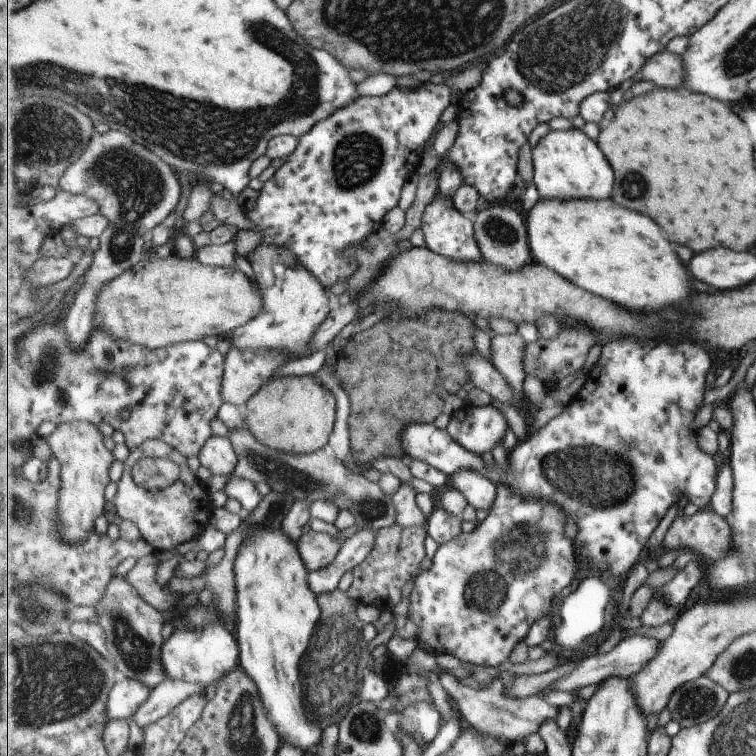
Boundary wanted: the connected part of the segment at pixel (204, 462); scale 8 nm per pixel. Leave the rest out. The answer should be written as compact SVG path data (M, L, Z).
M212 436L200 454L201 465L208 468L211 474L233 476L239 464L236 449L230 438Z

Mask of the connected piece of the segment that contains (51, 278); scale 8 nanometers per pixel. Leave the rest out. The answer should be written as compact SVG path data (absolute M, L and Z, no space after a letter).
M69 256L66 258L40 258L28 268L29 282L33 286L49 286L65 280L73 272L75 262Z

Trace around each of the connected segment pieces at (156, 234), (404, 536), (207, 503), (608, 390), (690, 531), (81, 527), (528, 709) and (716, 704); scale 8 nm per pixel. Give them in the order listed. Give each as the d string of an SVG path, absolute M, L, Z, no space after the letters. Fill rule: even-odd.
M175 211L171 212L165 222L161 222L151 231L150 257L141 260L115 280L111 280L99 294L99 306L93 318L93 328L105 330L111 338L119 342L139 344L149 349L169 347L188 341L201 341L205 336L227 338L235 328L240 328L263 312L263 292L256 280L243 275L237 268L202 264L196 257L184 258L175 254L160 259L155 255L155 248L168 242L168 237L174 227Z
M394 525L379 531L375 548L369 557L352 571L354 580L348 590L348 596L357 603L373 605L381 612L391 612L392 608L401 602L403 588L409 578L417 578L422 573L421 562L426 556L427 536L427 525L411 528Z
M149 440L149 444L143 444L141 448L137 448L135 452L141 452L141 454L149 454L150 456L169 456L169 454L173 454L175 458L173 460L177 460L179 464L181 464L181 480L177 482L175 485L165 488L165 490L161 491L153 491L149 492L149 490L145 490L145 488L141 488L139 484L137 484L136 480L133 478L133 468L135 463L135 458L142 458L141 454L137 454L137 456L129 456L127 460L125 460L125 474L123 474L123 478L118 483L118 493L113 499L113 503L115 505L116 514L125 520L129 520L137 525L139 532L141 533L142 539L145 540L148 544L153 546L154 550L167 550L171 551L179 544L183 544L189 540L196 538L199 532L202 530L203 526L209 523L209 520L213 517L213 514L217 509L214 509L213 502L211 502L211 492L205 486L205 484L197 478L196 474L193 474L193 470L191 470L191 466L187 464L187 456L183 456L179 450L157 450L157 448L173 448L173 446L167 446L163 440Z
M619 336L612 342L605 344L602 348L602 353L595 363L594 367L587 374L587 382L585 386L581 388L581 391L575 396L575 399L569 402L567 408L563 410L565 414L559 414L555 418L551 418L549 422L538 431L533 432L528 435L525 440L517 442L514 448L510 452L509 456L509 471L505 470L503 466L499 464L492 464L490 466L485 466L483 463L483 458L479 454L473 454L468 449L465 449L461 444L459 444L450 434L447 429L439 429L435 424L409 424L403 434L401 434L401 442L403 442L403 448L405 452L412 460L423 460L431 466L435 466L438 470L441 470L444 474L455 476L455 472L459 474L461 470L477 470L481 472L483 476L487 476L495 486L501 486L505 484L507 488L513 490L513 494L519 494L523 498L541 498L541 500L553 500L557 502L559 510L563 508L565 512L565 523L570 522L566 521L570 516L570 519L573 518L573 523L577 526L575 546L577 547L577 542L585 544L587 552L589 552L589 562L595 564L597 568L603 570L609 570L608 574L611 574L611 577L620 577L625 576L625 572L629 569L633 570L639 558L642 557L642 553L645 549L645 544L649 542L649 538L653 536L653 530L657 530L657 526L661 524L661 520L665 518L665 514L669 512L669 508L679 502L681 494L687 498L687 502L693 502L697 504L699 508L705 508L707 504L711 503L711 498L713 497L713 492L717 487L717 474L719 474L719 468L715 464L712 456L705 454L699 446L699 430L691 430L691 424L695 420L695 412L701 408L701 402L703 402L703 396L705 396L705 380L707 380L707 374L713 366L713 360L709 356L709 352L703 348L703 346L695 346L695 344L667 344L667 342L635 342L635 340L619 340L623 336Z
M701 510L695 516L677 517L664 536L663 546L666 550L693 548L703 556L723 560L733 552L733 536L728 520L717 512Z
M89 422L61 424L46 439L52 455L61 462L59 492L59 532L67 544L83 544L95 528L95 520L105 510L105 490L112 482L113 452L105 446L101 430Z
M443 670L440 674L440 683L446 694L457 703L457 710L461 712L465 721L483 732L501 736L509 742L519 742L527 740L531 734L538 733L543 726L543 722L553 720L556 722L556 716L559 707L549 704L547 700L543 700L541 696L529 696L527 698L511 698L505 697L503 694L503 680L497 678L488 689L473 689L467 684L463 684L461 680L457 680L453 674L449 674L447 670Z
M704 675L683 684L668 703L671 720L681 729L705 724L720 715L728 703L730 692Z

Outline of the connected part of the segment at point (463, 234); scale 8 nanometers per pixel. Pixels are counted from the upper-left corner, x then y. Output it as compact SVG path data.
M438 196L427 206L427 210L421 218L422 232L426 238L426 245L437 254L443 254L451 260L465 260L465 262L485 262L485 256L481 252L481 246L477 242L476 225L472 217L465 216L457 210L452 198Z

